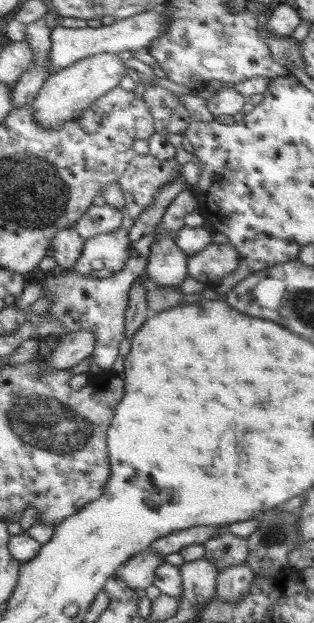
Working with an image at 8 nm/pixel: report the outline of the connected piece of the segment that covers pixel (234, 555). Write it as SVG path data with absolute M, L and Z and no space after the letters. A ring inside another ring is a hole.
M225 532L217 538L211 538L204 543L207 561L211 561L219 570L227 569L227 567L237 567L248 561L249 548L248 538L235 535L231 532ZM220 549L222 558L215 560L213 551Z

